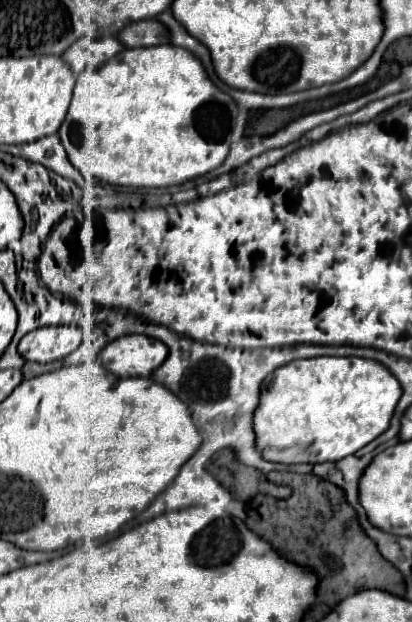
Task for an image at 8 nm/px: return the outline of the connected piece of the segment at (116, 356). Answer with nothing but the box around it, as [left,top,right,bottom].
[102,335,168,377]

